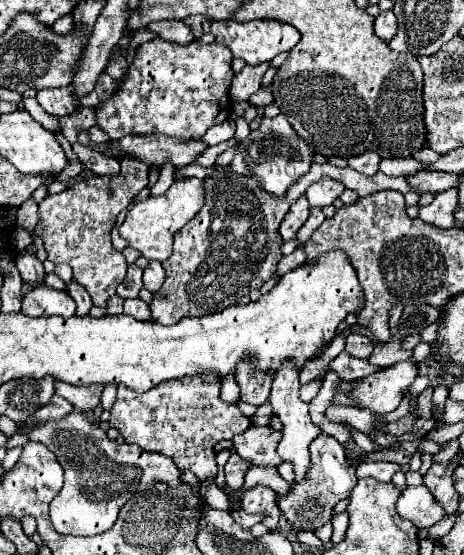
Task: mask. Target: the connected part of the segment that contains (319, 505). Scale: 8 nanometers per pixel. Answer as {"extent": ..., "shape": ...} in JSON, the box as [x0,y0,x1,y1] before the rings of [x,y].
{"extent":[279,434,356,532],"shape":[[[320,434],[312,444],[310,444],[310,470],[308,470],[307,480],[295,482],[291,492],[279,500],[279,508],[282,515],[291,525],[294,532],[309,530],[315,532],[328,524],[332,520],[332,510],[334,506],[348,498],[352,488],[356,486],[356,470],[348,462],[344,448],[330,436]]]}

